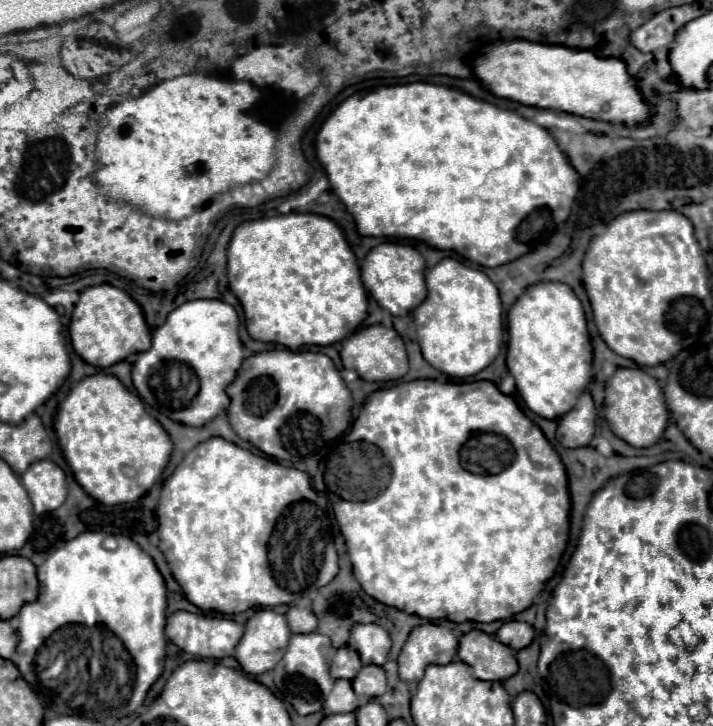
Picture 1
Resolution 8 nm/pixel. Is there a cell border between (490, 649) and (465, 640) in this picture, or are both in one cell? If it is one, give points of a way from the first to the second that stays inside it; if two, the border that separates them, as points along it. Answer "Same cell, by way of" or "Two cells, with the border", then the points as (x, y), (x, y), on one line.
Same cell, by way of (478, 646)

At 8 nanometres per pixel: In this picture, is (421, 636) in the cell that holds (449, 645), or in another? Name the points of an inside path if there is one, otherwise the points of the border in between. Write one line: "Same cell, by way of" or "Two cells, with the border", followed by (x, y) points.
Same cell, by way of (423, 634)

